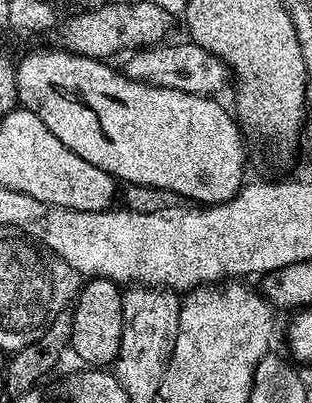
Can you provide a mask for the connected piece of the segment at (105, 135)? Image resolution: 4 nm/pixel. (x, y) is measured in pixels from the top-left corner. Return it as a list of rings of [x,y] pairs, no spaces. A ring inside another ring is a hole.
[[[59,47],[28,53],[16,65],[17,102],[34,111],[70,151],[82,155],[86,163],[102,167],[117,182],[162,187],[174,191],[181,199],[189,197],[192,200],[189,202],[204,205],[220,205],[230,200],[246,181],[245,138],[235,116],[229,110],[227,113],[215,96],[199,97],[186,91],[150,87],[108,65],[111,64],[94,57],[80,57]]]

